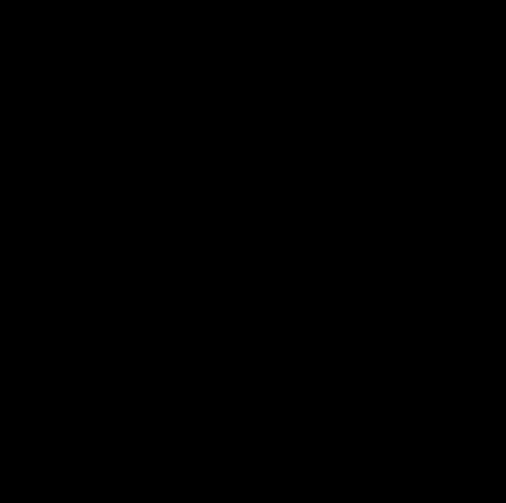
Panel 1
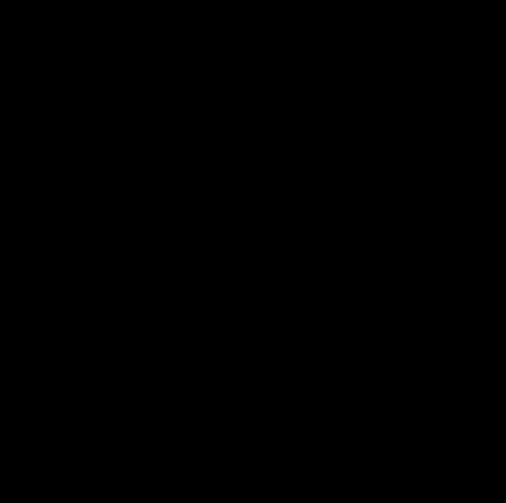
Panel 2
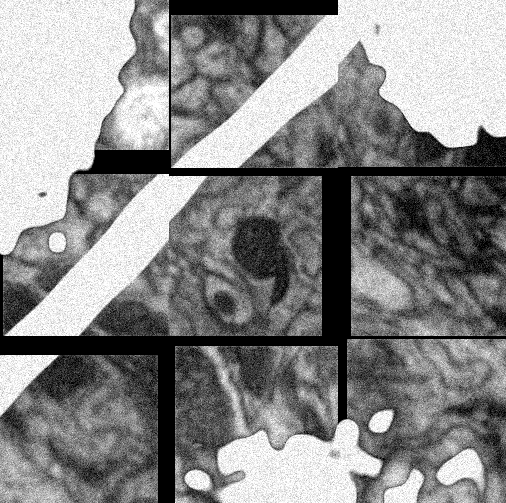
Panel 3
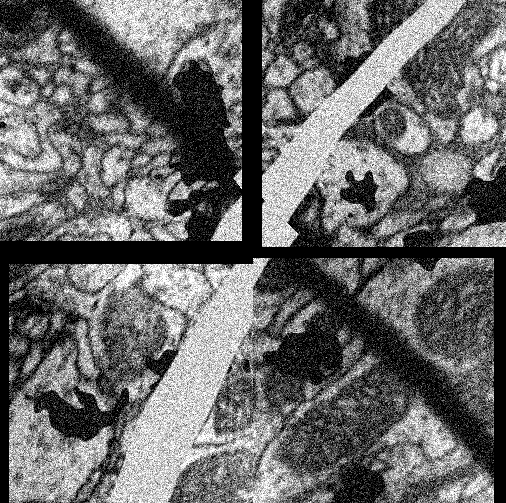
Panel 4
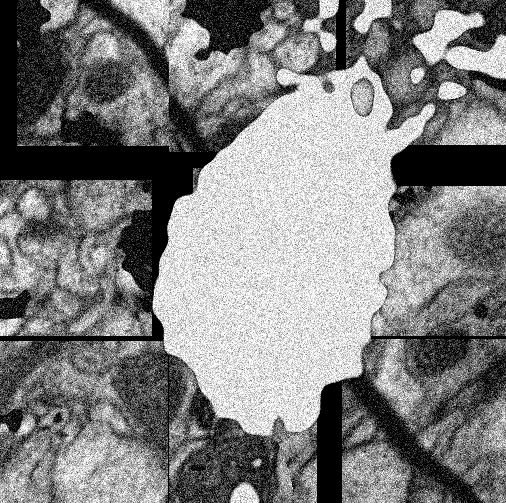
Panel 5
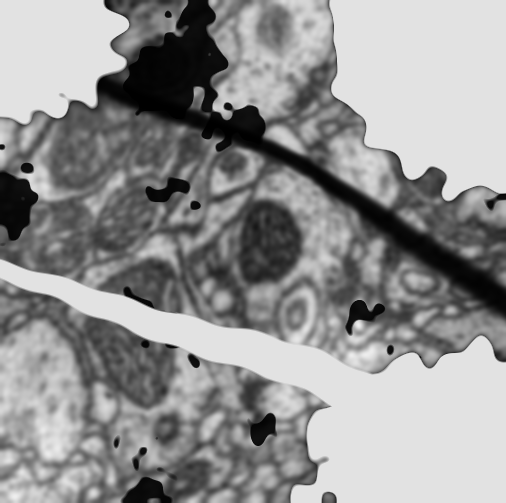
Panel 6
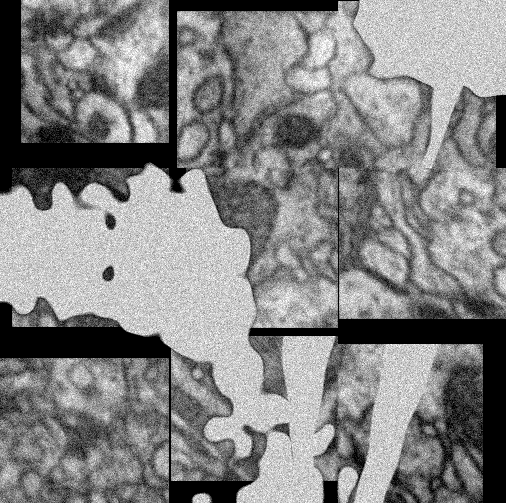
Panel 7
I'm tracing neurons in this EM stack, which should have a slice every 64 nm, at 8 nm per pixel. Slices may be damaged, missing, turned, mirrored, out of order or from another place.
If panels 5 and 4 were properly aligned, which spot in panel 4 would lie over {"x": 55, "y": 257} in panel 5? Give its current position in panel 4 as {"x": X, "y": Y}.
{"x": 82, "y": 154}

